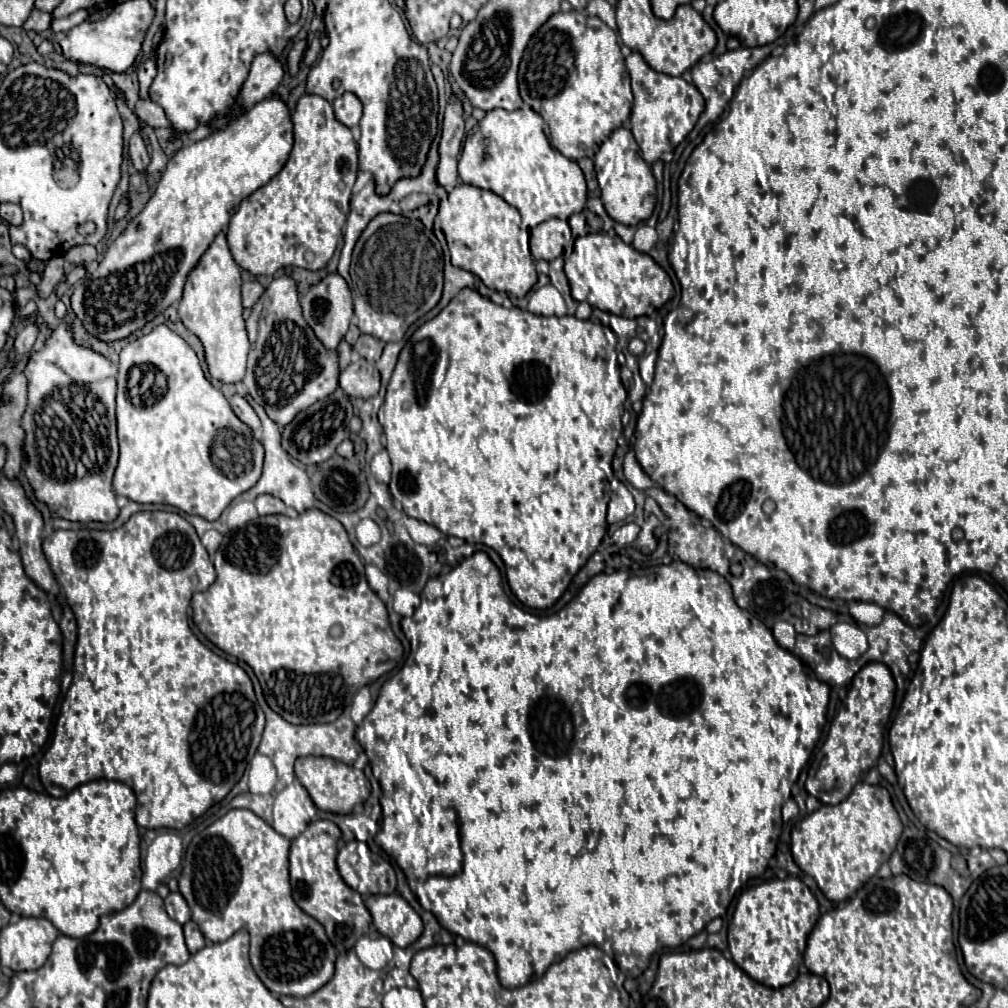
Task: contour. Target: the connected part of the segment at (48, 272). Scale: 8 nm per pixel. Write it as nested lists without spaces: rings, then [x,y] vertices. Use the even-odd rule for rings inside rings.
[[[62,256],[50,258],[46,268],[44,268],[44,274],[42,274],[40,296],[48,298],[52,294],[52,290],[54,290],[54,286],[64,278],[64,274],[66,274],[66,260]]]

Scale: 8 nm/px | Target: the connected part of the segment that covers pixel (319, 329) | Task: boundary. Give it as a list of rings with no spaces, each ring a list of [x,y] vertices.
[[[332,272],[328,276],[324,276],[318,284],[310,286],[302,294],[300,304],[302,304],[302,312],[306,316],[306,322],[310,324],[310,328],[314,328],[314,334],[324,342],[324,346],[330,348],[330,350],[338,348],[338,342],[344,338],[344,334],[350,326],[352,314],[354,314],[352,292],[350,292],[346,280],[338,272]]]

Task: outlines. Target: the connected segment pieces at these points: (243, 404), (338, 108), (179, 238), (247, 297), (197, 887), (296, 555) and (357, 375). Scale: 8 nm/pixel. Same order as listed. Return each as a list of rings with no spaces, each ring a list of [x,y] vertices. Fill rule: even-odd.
[[[234,396],[230,404],[232,404],[234,414],[236,414],[236,416],[254,432],[254,436],[256,436],[256,440],[258,440],[258,438],[260,438],[260,420],[258,420],[256,412],[252,410],[252,406],[246,402],[246,398]]]
[[[344,92],[340,98],[336,98],[332,102],[336,118],[346,124],[348,128],[358,126],[360,118],[362,118],[362,102],[358,100],[358,96],[354,96],[352,92]]]
[[[270,96],[258,102],[240,118],[232,120],[224,130],[212,132],[204,140],[180,148],[162,172],[162,178],[148,204],[110,244],[104,260],[96,268],[96,274],[88,276],[74,288],[70,298],[72,310],[82,320],[86,332],[104,342],[122,340],[134,334],[136,330],[142,330],[146,322],[150,322],[156,316],[156,312],[162,314],[168,306],[174,304],[174,300],[178,302],[182,298],[186,276],[190,274],[190,270],[196,268],[198,260],[208,250],[216,234],[228,228],[230,212],[234,212],[234,206],[238,206],[246,196],[250,196],[250,192],[258,190],[262,184],[268,184],[280,172],[282,164],[286,162],[286,156],[290,154],[292,144],[294,138],[290,112],[282,100]]]
[[[244,282],[242,284],[242,304],[244,304],[244,308],[252,308],[258,302],[258,298],[262,296],[262,292],[264,292],[264,286],[260,282]]]
[[[230,810],[226,816],[210,824],[206,830],[196,834],[186,850],[180,892],[192,908],[192,920],[200,926],[202,934],[210,942],[224,942],[240,928],[250,934],[250,962],[264,986],[274,994],[288,996],[310,996],[320,990],[334,974],[336,950],[332,948],[322,924],[312,916],[304,914],[292,900],[290,878],[288,878],[288,850],[290,840],[278,834],[270,824],[258,818],[250,810]]]
[[[312,508],[312,510],[302,512],[296,518],[262,516],[262,518],[248,522],[244,528],[228,532],[220,544],[220,550],[214,556],[214,566],[216,566],[216,574],[218,574],[216,582],[206,592],[198,592],[192,596],[192,610],[194,610],[192,620],[212,644],[216,644],[226,654],[236,656],[238,660],[244,660],[254,670],[254,674],[260,680],[260,686],[264,690],[264,698],[266,698],[268,706],[274,712],[278,712],[284,720],[290,720],[290,724],[334,722],[344,712],[344,708],[352,702],[354,694],[362,686],[374,682],[376,678],[380,678],[382,674],[386,674],[398,666],[398,662],[404,654],[404,648],[402,648],[402,642],[396,638],[396,634],[390,628],[386,606],[378,598],[378,594],[368,586],[368,580],[364,574],[364,564],[362,564],[358,552],[354,550],[354,546],[350,544],[344,526],[336,518],[324,514],[322,510]]]
[[[364,358],[350,362],[340,374],[340,388],[354,398],[370,398],[380,390],[380,372]]]

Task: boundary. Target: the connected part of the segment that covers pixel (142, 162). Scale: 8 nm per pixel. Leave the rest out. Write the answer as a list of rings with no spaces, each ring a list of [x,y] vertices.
[[[134,132],[130,138],[130,158],[138,170],[146,170],[146,166],[150,162],[148,152],[146,152],[146,144],[144,144],[140,132]]]

